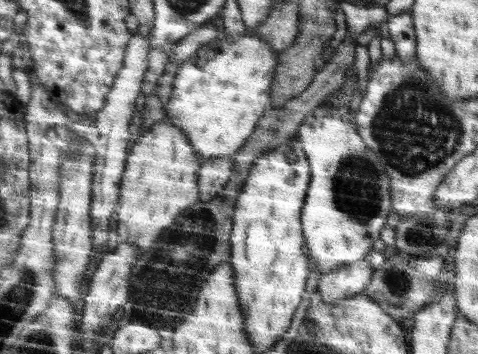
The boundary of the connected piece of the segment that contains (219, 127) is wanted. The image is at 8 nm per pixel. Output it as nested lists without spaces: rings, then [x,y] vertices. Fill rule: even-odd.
[[[249,30],[233,39],[209,41],[178,68],[166,108],[167,118],[185,132],[201,162],[234,155],[271,107],[279,54],[259,33]]]

